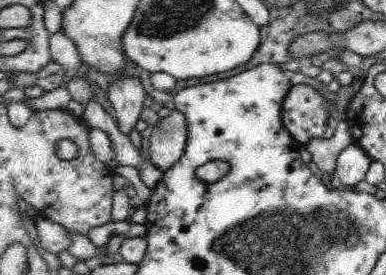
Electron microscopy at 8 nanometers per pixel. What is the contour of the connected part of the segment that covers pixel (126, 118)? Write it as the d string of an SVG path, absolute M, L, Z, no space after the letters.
M125 75L119 76L113 78L109 85L107 98L113 105L117 128L125 137L128 137L129 133L135 129L144 109L142 104L145 99L143 86L138 79Z

